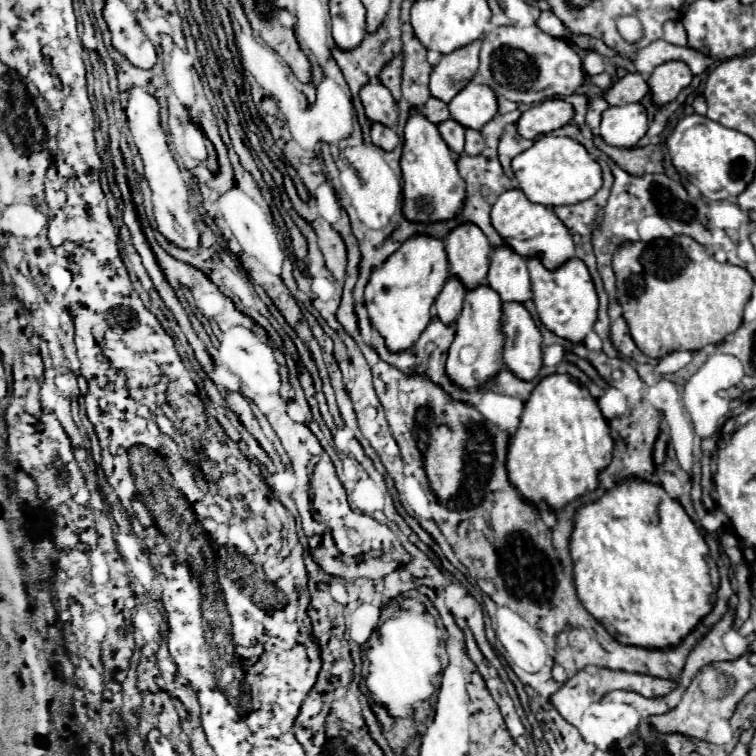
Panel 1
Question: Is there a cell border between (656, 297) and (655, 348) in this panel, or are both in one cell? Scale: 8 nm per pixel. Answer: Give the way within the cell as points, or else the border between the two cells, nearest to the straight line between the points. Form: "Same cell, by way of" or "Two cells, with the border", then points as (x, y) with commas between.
Same cell, by way of (649, 323)

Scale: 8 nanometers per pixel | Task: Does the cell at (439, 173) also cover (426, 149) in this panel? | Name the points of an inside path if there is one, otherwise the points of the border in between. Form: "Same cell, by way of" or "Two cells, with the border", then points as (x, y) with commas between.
Same cell, by way of (430, 162)

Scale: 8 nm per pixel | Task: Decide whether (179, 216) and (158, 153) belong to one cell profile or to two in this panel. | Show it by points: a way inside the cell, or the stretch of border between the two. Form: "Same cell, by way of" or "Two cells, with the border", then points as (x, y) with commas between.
Same cell, by way of (166, 185)

